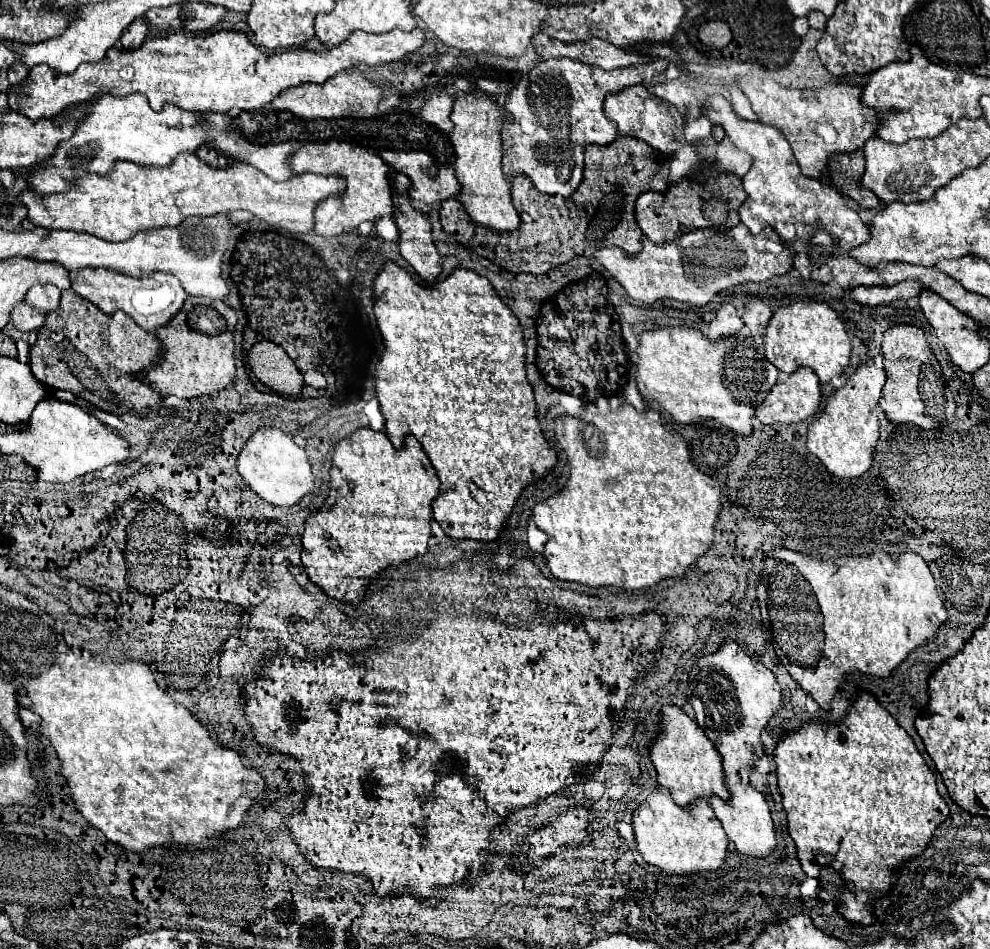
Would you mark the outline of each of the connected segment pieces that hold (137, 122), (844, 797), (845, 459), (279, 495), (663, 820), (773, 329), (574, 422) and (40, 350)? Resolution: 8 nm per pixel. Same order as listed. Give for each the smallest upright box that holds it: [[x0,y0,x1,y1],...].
[[29,95,301,193],[775,691,949,925],[807,363,885,477],[237,427,315,507],[633,789,729,875],[765,301,851,383],[533,402,721,589],[29,289,161,415]]

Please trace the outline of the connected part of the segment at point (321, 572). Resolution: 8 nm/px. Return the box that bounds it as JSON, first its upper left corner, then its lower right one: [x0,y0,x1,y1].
[303,427,439,603]

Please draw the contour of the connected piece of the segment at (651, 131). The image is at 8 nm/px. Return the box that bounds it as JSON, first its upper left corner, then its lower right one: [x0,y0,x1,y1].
[603,85,685,153]

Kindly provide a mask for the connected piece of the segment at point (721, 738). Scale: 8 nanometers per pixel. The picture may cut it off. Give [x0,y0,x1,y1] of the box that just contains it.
[687,639,781,775]

